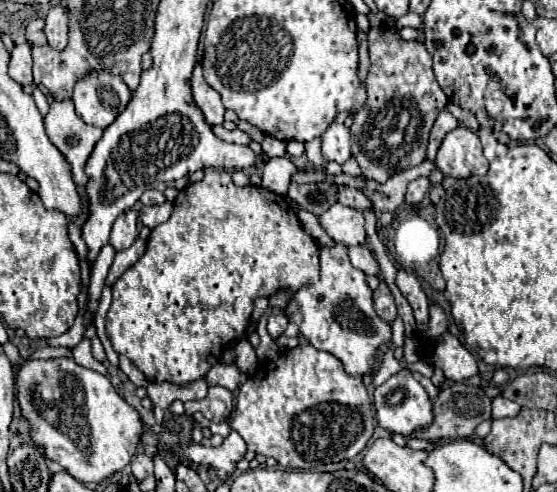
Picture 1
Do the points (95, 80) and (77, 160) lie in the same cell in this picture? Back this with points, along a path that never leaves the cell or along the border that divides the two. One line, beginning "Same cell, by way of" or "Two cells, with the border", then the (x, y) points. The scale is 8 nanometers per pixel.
Two cells, with the border (71, 98), (77, 115), (85, 123), (100, 127), (103, 130)

